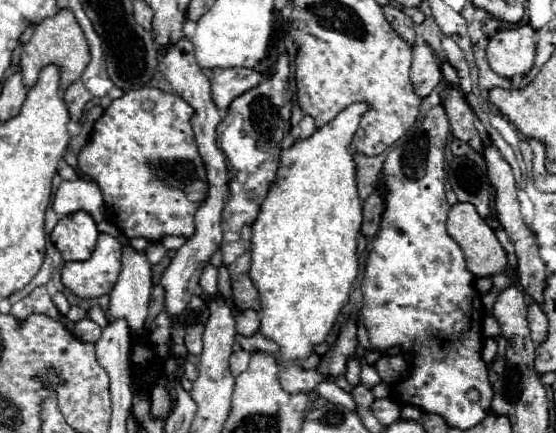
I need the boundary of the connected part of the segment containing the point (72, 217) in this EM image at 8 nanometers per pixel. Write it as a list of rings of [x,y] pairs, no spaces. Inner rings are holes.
[[[75,211],[57,223],[51,233],[51,243],[59,249],[63,261],[85,261],[91,257],[99,231],[87,211]]]

